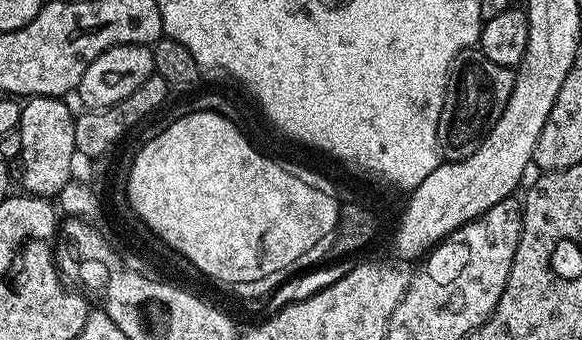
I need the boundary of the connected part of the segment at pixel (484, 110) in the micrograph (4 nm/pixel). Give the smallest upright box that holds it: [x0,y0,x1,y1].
[436,48,515,162]

